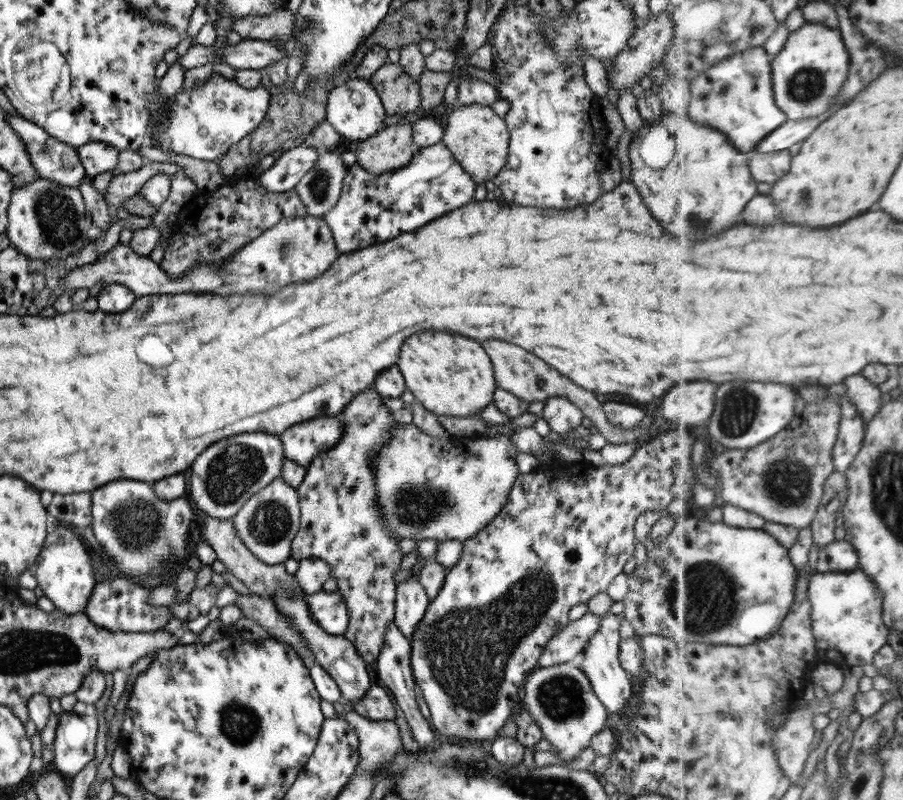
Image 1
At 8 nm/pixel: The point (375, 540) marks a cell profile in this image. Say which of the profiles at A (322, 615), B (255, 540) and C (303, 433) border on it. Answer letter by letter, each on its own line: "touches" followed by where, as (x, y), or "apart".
A: touches (345, 610)
B: touches (299, 520)
C: touches (331, 445)

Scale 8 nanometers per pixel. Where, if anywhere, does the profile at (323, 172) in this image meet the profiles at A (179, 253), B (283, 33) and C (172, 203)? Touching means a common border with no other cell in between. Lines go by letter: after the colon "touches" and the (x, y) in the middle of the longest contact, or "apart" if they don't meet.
A: touches (300, 199)
B: apart
C: apart

